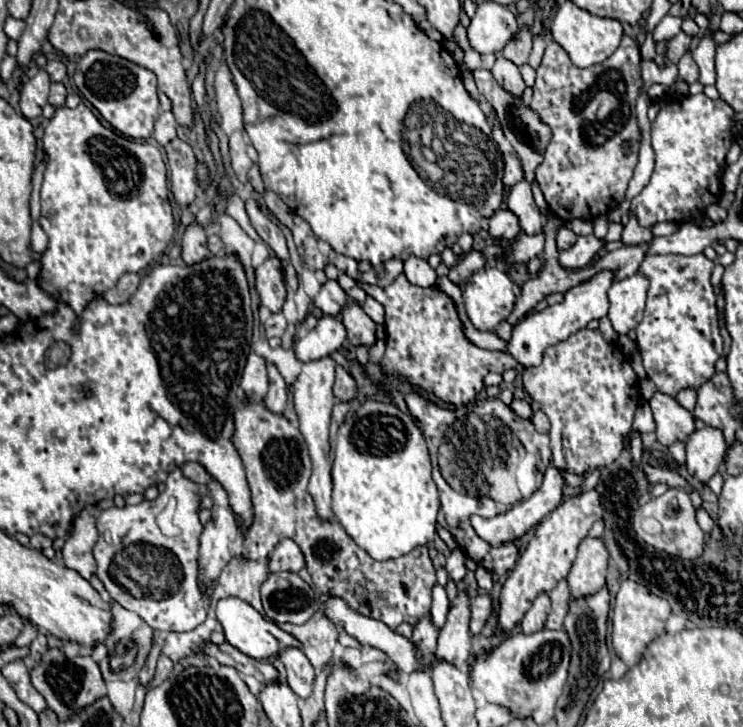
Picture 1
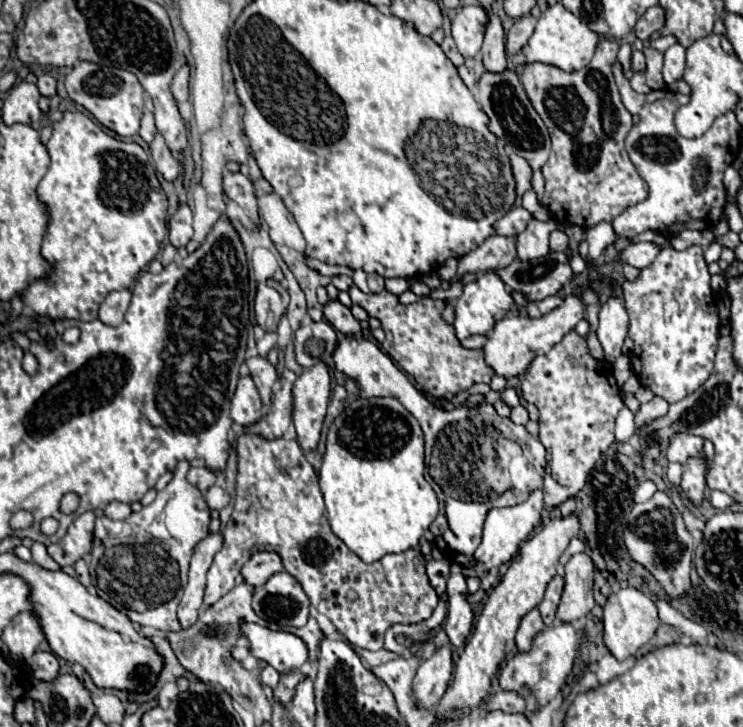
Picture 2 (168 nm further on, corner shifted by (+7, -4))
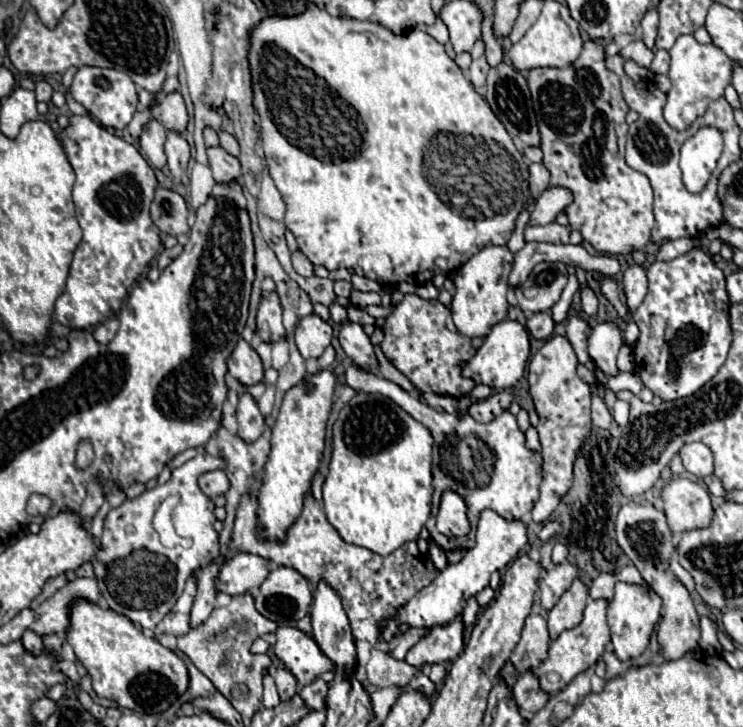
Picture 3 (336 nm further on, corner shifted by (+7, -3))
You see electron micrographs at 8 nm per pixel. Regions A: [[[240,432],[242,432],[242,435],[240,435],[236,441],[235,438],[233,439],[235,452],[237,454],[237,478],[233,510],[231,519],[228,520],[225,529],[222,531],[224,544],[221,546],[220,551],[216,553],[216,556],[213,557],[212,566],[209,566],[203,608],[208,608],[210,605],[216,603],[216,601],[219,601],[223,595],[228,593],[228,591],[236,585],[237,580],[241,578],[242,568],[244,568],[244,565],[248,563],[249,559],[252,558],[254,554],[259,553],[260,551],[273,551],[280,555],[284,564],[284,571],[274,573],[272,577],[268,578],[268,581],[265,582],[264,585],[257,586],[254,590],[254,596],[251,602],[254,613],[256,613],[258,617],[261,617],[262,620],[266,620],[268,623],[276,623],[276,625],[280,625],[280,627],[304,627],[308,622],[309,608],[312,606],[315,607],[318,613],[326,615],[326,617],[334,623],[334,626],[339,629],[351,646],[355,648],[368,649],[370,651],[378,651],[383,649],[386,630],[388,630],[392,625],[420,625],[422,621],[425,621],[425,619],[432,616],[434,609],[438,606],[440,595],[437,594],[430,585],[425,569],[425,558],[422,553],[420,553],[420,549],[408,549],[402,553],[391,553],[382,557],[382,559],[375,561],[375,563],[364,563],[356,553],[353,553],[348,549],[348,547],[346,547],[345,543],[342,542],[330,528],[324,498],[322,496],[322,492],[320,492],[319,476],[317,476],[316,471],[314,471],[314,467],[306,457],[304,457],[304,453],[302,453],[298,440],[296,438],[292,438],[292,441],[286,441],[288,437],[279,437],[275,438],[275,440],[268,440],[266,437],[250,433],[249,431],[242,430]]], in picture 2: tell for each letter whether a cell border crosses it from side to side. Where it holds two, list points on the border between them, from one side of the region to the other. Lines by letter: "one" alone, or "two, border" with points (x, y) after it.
A: two, border (284, 570), (301, 586), (311, 605)

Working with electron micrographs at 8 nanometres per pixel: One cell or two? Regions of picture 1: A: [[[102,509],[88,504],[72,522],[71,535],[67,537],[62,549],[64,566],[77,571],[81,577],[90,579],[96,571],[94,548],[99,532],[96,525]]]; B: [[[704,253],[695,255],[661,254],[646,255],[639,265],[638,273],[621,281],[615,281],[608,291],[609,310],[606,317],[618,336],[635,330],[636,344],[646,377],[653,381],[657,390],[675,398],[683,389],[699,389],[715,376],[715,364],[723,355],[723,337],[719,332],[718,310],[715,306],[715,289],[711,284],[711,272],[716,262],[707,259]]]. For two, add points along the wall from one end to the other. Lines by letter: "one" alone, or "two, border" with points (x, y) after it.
A: one
B: two, border (638, 273), (647, 281), (647, 288), (643, 316), (634, 329)

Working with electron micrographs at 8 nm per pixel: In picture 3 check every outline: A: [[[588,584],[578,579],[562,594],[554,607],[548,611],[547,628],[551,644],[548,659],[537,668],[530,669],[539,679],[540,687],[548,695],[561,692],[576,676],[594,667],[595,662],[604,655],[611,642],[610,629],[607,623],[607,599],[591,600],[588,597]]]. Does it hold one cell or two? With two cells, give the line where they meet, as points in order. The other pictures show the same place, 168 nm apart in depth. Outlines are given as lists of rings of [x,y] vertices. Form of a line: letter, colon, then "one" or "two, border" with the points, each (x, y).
A: two, border (589, 599), (583, 609), (582, 618), (579, 622), (570, 629), (565, 629), (551, 640)

